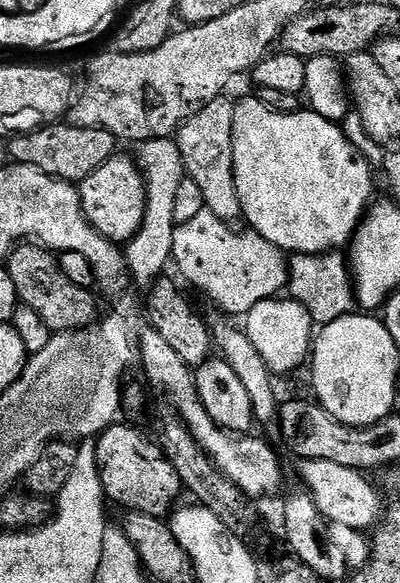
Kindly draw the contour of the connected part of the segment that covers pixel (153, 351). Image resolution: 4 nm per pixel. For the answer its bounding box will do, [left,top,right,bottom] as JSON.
[138,330,284,500]

